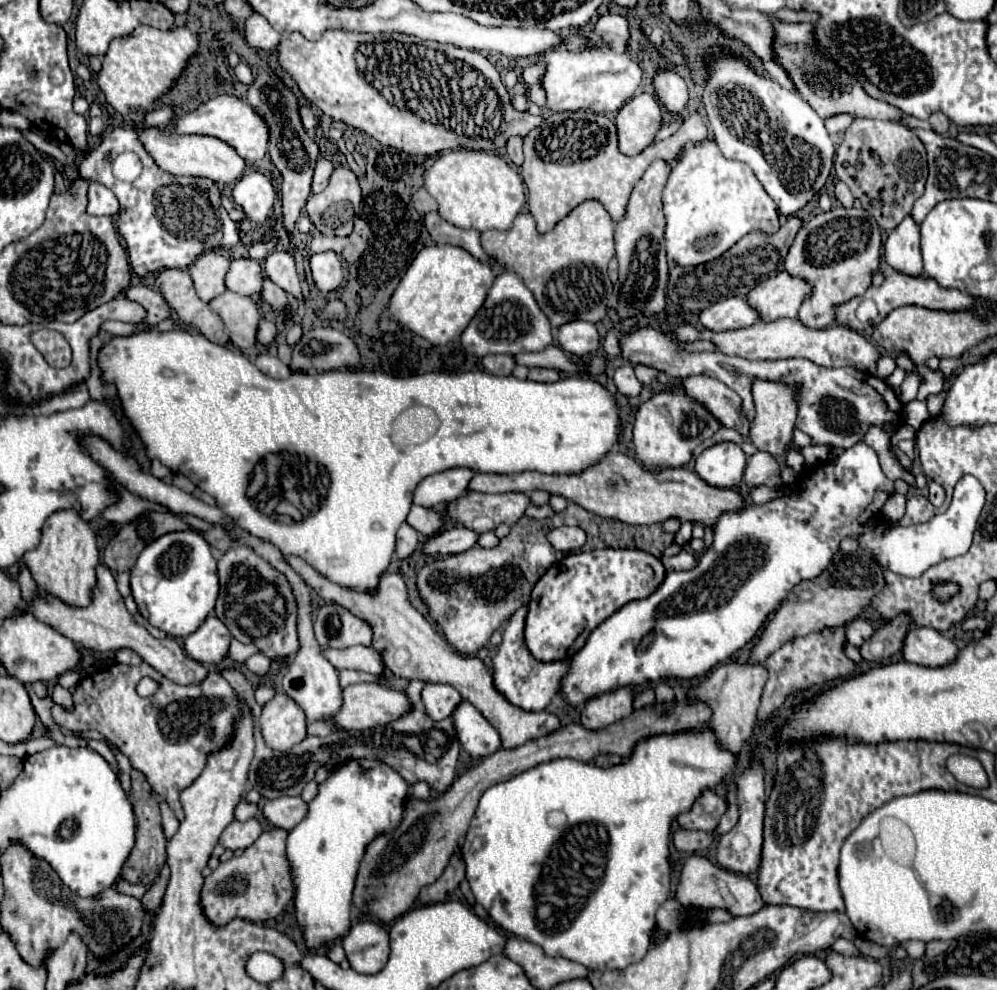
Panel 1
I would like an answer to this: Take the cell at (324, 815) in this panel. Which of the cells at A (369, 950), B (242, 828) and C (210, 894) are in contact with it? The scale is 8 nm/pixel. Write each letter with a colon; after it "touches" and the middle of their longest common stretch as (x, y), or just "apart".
A: touches (347, 931)
B: apart
C: touches (289, 867)

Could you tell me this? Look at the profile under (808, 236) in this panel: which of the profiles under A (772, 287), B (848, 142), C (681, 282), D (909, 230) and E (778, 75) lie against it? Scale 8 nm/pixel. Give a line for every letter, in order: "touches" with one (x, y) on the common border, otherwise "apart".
A: touches (804, 281)
B: touches (872, 217)
C: touches (790, 246)
D: touches (881, 255)
E: apart

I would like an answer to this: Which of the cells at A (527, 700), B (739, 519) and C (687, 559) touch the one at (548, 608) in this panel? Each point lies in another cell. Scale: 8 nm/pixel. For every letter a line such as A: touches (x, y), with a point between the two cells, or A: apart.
A: touches (527, 647)
B: touches (613, 613)
C: touches (663, 565)

